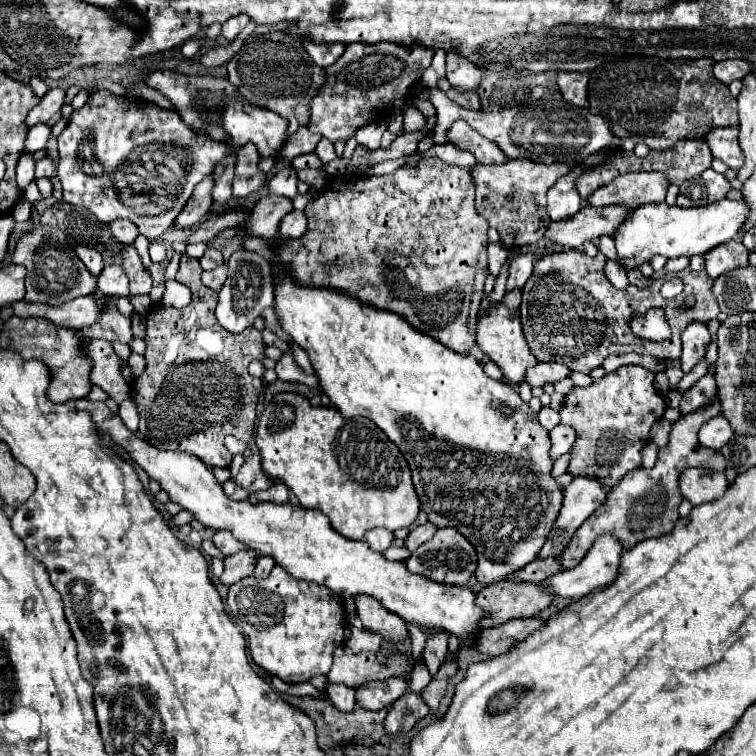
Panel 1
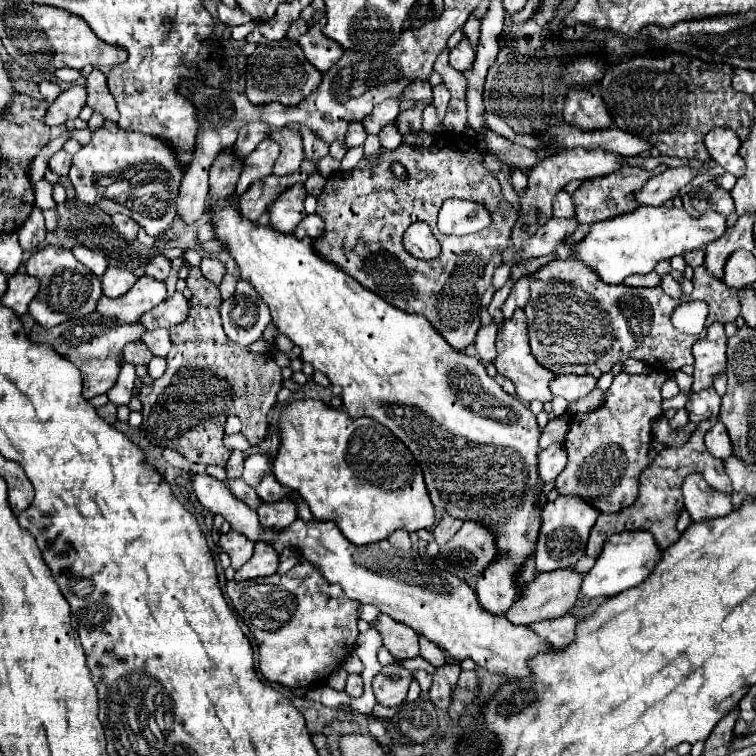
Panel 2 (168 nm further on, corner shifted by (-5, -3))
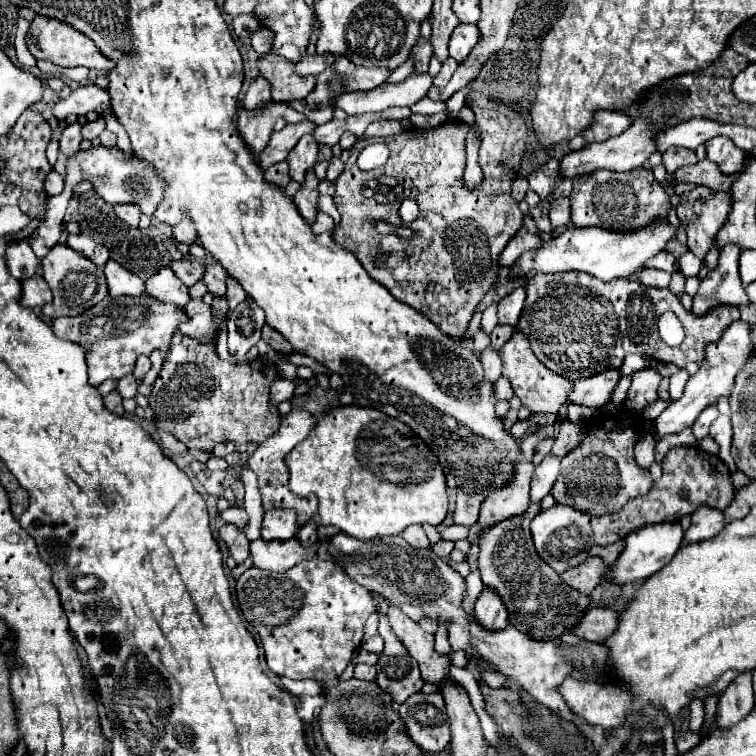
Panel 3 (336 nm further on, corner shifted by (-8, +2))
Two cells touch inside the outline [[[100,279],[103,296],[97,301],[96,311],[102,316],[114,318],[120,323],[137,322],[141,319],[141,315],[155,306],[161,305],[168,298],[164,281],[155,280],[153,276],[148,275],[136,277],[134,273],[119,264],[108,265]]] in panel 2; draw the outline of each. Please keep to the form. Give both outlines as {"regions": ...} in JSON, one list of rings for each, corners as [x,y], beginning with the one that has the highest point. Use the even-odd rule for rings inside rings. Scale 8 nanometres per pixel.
{"regions":[[[[119,264],[108,265],[103,275],[100,276],[103,295],[107,298],[120,298],[131,290],[138,277]]],[[[153,276],[138,277],[135,285],[120,298],[107,298],[105,295],[97,301],[96,311],[102,316],[116,319],[120,323],[132,323],[141,319],[141,315],[167,300],[167,286],[164,281]]]]}

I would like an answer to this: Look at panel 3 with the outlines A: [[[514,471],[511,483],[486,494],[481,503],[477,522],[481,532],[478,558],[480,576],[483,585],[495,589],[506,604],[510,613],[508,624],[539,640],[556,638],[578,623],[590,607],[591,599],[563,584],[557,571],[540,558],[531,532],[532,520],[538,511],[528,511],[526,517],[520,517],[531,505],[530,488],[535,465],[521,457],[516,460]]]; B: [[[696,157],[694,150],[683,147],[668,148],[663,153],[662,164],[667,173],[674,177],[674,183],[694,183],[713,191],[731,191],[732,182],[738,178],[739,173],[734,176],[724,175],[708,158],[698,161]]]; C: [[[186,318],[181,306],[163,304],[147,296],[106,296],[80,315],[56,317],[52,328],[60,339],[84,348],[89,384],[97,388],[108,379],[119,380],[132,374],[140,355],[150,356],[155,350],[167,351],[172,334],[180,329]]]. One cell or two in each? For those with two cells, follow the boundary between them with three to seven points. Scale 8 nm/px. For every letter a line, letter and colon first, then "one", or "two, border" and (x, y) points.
A: two, border (519, 516), (511, 516), (481, 532)
B: two, border (698, 161), (684, 165), (670, 173)
C: one

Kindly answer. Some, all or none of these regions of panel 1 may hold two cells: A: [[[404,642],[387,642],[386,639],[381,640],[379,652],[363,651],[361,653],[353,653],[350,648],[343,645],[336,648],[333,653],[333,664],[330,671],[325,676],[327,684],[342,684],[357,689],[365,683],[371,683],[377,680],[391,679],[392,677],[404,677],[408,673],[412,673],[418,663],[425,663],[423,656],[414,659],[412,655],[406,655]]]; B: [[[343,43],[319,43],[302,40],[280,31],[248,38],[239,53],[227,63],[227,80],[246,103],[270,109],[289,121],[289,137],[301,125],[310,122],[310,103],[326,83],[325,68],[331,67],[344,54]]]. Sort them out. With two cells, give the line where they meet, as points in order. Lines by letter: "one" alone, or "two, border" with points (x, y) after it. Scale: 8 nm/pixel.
A: one
B: two, border (303, 40), (302, 46), (307, 54), (319, 66), (324, 68)

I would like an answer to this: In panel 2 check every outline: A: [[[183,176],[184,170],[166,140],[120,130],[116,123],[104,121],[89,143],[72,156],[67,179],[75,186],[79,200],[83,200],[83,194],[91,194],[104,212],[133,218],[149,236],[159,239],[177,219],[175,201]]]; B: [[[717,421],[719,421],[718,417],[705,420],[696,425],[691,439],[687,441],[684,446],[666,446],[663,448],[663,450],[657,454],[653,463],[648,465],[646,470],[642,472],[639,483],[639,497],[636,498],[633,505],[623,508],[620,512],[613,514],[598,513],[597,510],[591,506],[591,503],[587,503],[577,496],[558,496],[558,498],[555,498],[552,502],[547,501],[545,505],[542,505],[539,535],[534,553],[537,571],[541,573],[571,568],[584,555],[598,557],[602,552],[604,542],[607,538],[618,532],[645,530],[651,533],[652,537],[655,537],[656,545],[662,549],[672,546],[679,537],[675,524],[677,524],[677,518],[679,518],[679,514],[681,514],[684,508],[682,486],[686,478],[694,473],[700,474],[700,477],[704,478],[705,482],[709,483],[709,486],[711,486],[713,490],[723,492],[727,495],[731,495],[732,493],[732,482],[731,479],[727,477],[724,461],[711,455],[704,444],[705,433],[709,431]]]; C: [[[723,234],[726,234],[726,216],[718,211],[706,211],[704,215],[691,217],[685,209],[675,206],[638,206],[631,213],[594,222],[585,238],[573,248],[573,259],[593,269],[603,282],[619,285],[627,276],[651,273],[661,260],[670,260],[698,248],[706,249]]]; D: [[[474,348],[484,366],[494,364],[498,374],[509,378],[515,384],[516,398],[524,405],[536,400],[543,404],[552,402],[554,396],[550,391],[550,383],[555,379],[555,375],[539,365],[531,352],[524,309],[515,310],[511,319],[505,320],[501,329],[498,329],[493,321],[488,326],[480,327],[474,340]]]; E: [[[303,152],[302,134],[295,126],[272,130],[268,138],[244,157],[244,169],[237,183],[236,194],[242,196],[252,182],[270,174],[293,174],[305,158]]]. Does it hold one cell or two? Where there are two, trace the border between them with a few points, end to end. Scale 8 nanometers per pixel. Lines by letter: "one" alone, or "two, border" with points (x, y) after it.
A: one
B: two, border (598, 513), (588, 535), (585, 547), (586, 554)
C: one
D: two, border (498, 329), (495, 338), (496, 355), (494, 363)
E: two, border (269, 136), (279, 144), (279, 152), (273, 164), (272, 173)

